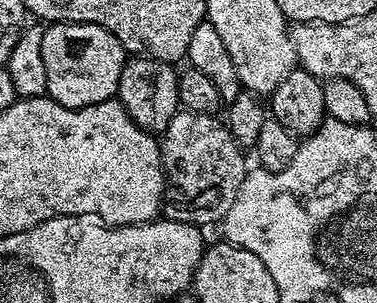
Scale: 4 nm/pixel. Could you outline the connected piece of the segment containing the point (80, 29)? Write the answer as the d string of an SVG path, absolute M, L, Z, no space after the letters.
M74 21L49 23L44 30L43 67L47 70L45 92L48 96L63 107L72 109L91 107L116 98L119 75L123 75L127 54L111 31Z

